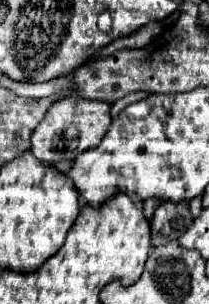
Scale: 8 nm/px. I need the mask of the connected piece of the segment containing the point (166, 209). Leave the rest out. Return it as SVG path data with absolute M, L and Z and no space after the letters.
M182 199L178 203L164 201L160 207L156 207L152 217L152 243L164 245L170 241L176 241L192 223L190 213L190 201Z

